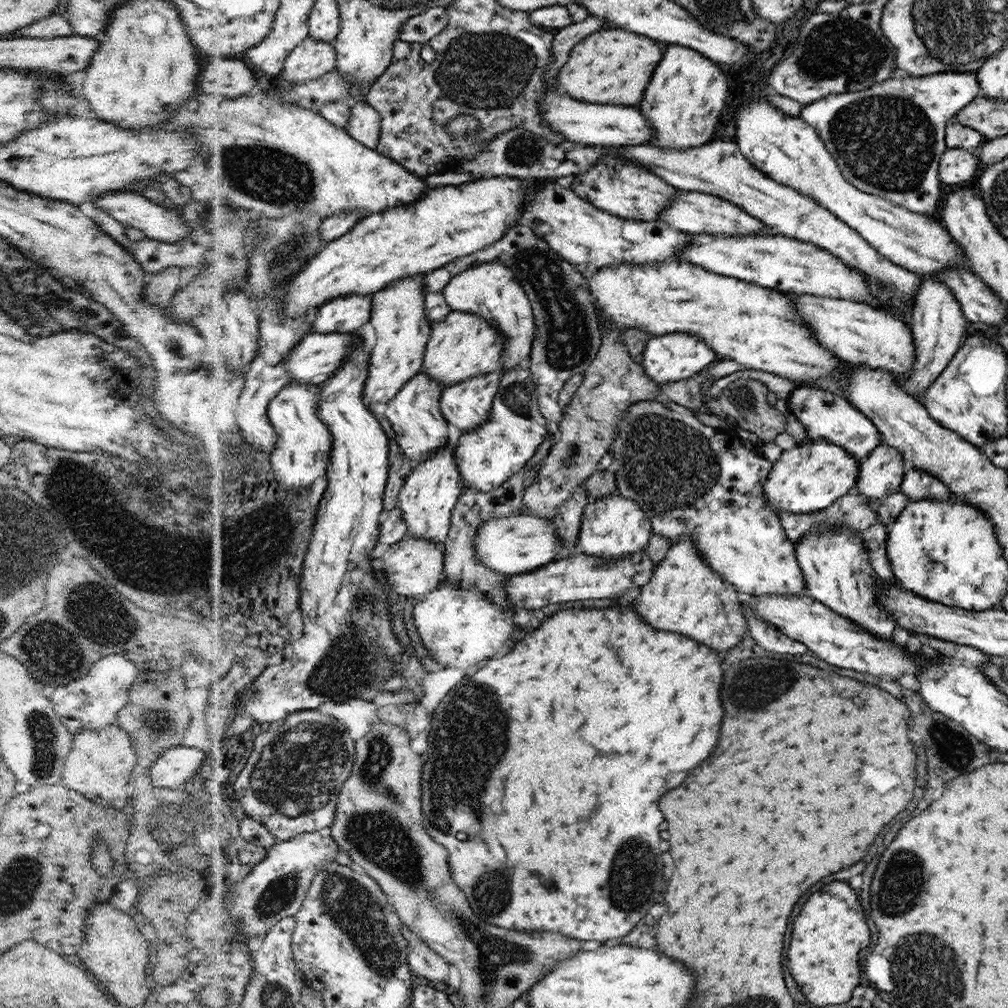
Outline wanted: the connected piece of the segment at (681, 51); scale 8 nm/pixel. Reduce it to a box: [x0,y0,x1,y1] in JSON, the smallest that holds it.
[640,44,726,151]

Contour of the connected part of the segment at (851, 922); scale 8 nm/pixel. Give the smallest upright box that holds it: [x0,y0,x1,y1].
[788,882,870,1006]

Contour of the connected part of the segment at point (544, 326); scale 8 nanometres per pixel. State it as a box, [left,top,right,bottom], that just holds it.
[426,224,600,437]

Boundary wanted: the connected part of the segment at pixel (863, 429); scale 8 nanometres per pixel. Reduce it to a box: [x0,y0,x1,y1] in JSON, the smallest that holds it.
[786,385,882,462]

